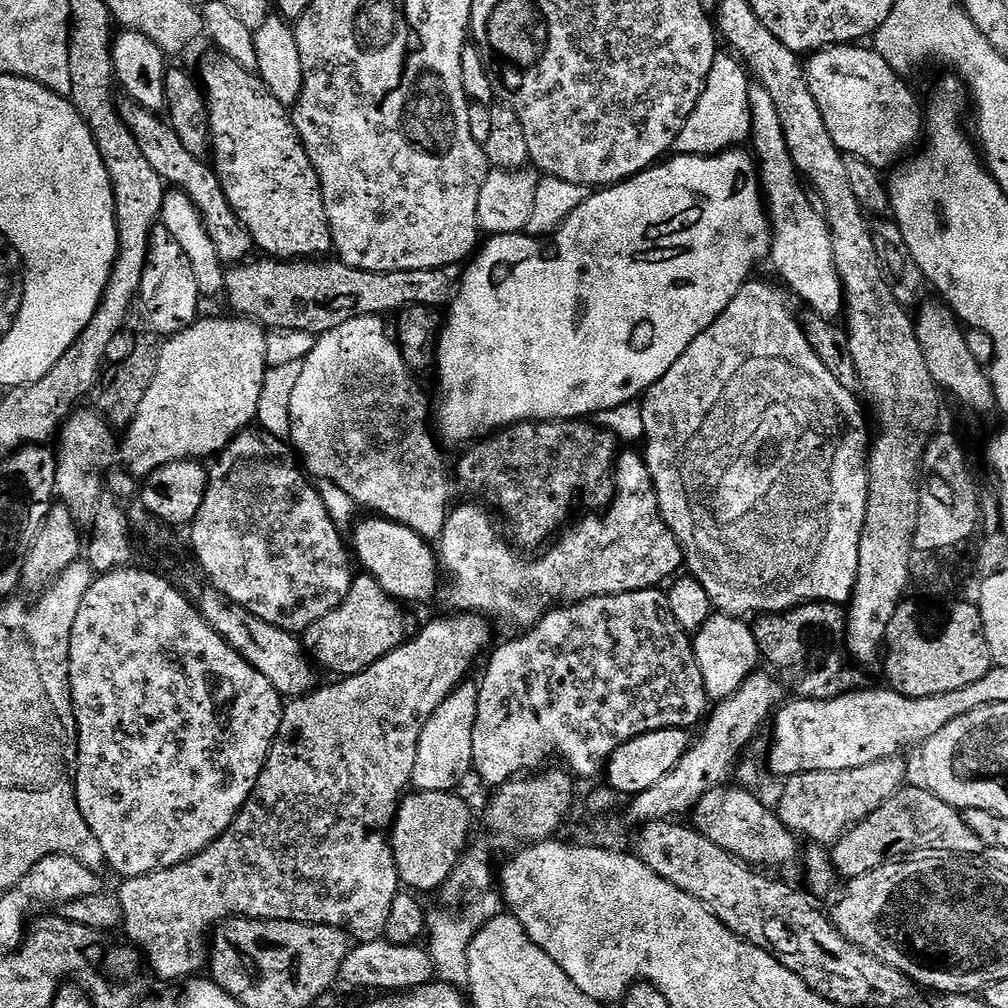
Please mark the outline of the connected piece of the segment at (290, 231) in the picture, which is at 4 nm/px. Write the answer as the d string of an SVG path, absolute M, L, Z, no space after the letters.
M223 54L217 55L217 57L217 60L210 60L205 64L204 76L202 75L202 87L208 103L208 121L210 122L210 134L212 135L210 160L215 167L216 173L220 176L220 181L230 206L238 214L242 226L246 226L246 230L251 234L253 245L259 251L260 248L264 251L261 253L277 260L303 260L305 258L327 257L333 251L333 246L330 226L326 218L326 206L324 205L322 190L320 189L320 179L316 173L316 168L306 154L304 144L300 141L300 135L296 133L296 125L292 123L289 109L282 102L278 102L278 98L274 98L274 94L270 94L268 87L264 85L263 80L260 79L253 69L238 66L238 62L228 59Z

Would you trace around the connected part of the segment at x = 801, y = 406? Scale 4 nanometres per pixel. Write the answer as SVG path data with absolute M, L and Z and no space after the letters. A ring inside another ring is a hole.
M759 278L744 284L723 314L705 332L698 334L698 338L690 342L686 354L682 354L682 358L678 358L678 362L674 362L674 366L670 366L670 370L666 370L666 374L648 388L642 397L644 405L640 408L645 440L642 455L656 487L660 513L684 549L687 571L702 584L712 600L713 609L737 618L783 614L793 608L811 605L811 600L825 600L823 603L828 606L847 605L856 585L858 544L862 542L862 522L866 522L870 420L864 417L865 405L860 405L856 401L857 393L842 386L842 382L826 370L822 358L814 354L803 323L798 316L796 320L788 305L789 297L785 289L780 288Z

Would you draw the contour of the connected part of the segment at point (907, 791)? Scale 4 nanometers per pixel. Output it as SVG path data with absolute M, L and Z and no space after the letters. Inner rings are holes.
M905 786L895 792L874 814L862 822L853 824L835 844L830 855L833 867L844 878L866 874L878 866L889 863L893 858L904 858L909 854L930 852L956 852L959 856L979 856L985 851L982 838L966 826L962 812L948 805L942 798L924 786Z

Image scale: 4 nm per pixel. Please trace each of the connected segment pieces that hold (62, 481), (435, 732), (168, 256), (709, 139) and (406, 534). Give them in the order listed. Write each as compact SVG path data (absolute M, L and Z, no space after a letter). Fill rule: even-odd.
M73 411L72 415L64 421L59 433L60 449L55 449L56 458L56 496L70 510L70 514L74 514L77 524L81 526L91 525L94 514L100 505L101 496L105 495L104 475L108 472L108 467L118 460L118 436L110 427L107 420L99 411L92 412Z
M462 682L438 706L438 710L427 720L422 728L422 735L418 742L418 762L414 762L414 774L411 787L423 792L449 792L455 791L458 784L471 773L473 762L473 734L474 722L477 721L479 685Z
M156 223L150 234L146 270L142 270L142 286L138 297L138 312L144 315L141 316L143 323L160 338L178 334L196 323L201 315L200 300L202 301L202 293L198 278L194 278L194 270L190 267L190 258L186 258L186 250L178 246L174 234L170 234L164 224Z
M717 54L714 58L714 66L710 70L706 86L698 98L696 108L690 114L686 126L682 126L682 130L676 139L675 151L677 153L685 156L715 156L717 152L727 152L743 145L740 143L743 140L745 143L751 137L752 115L750 114L750 98L748 97L750 76L745 65L735 55L727 55Z
M368 519L372 520L362 521L353 530L352 540L350 536L350 548L355 559L356 556L360 559L361 566L381 584L379 587L385 593L388 591L400 600L430 601L436 594L440 575L438 556L431 543L393 520Z

